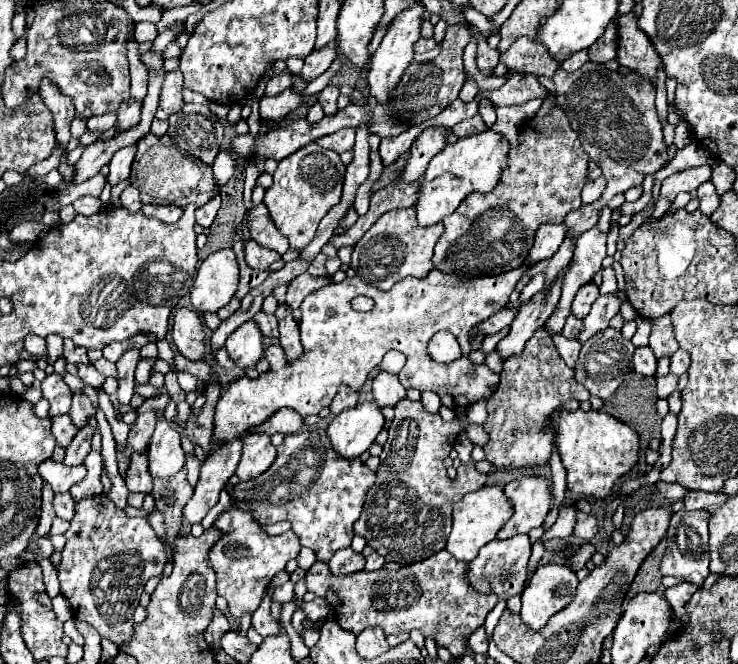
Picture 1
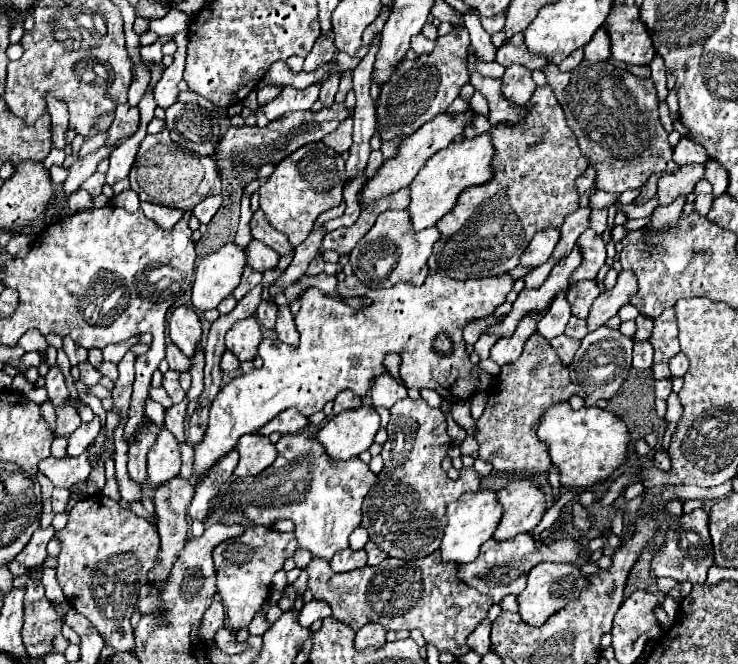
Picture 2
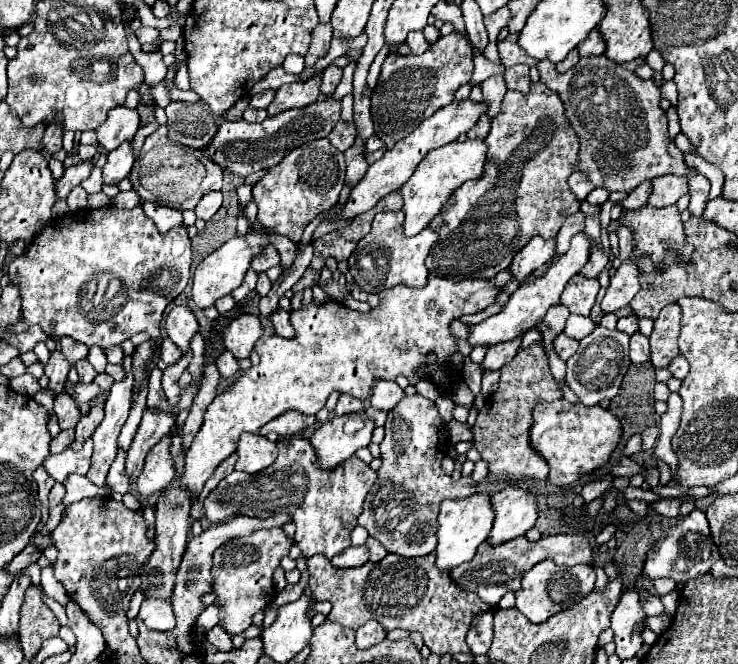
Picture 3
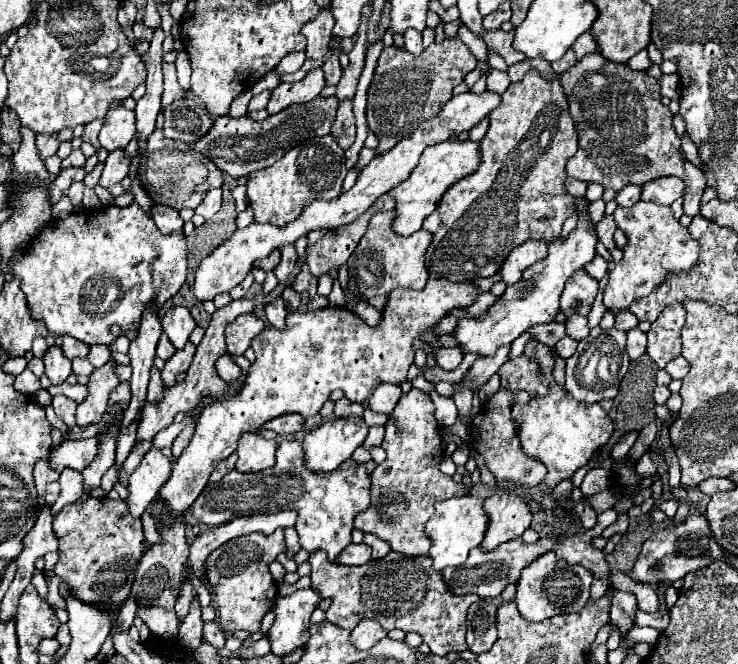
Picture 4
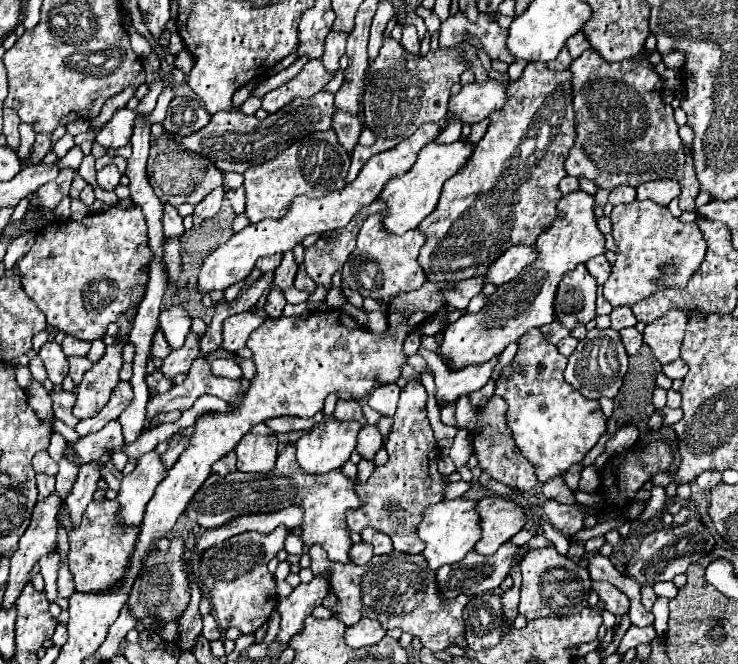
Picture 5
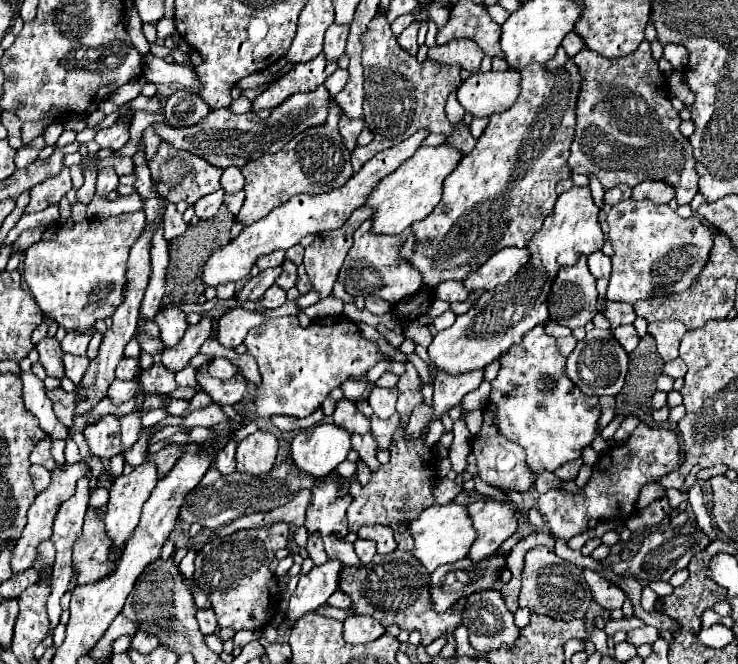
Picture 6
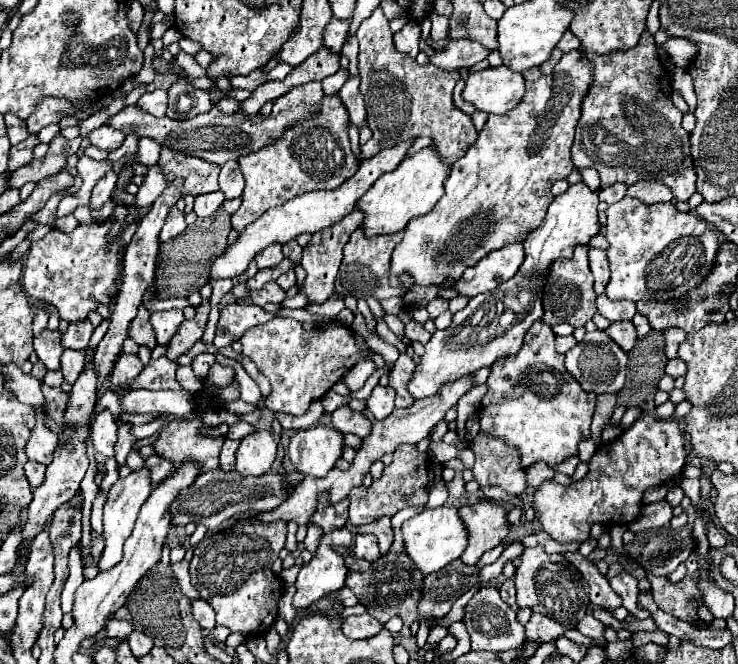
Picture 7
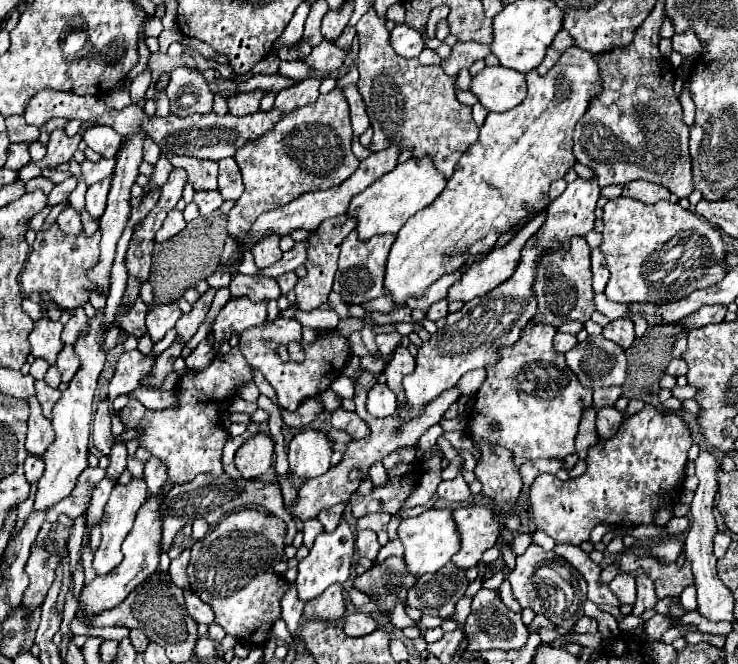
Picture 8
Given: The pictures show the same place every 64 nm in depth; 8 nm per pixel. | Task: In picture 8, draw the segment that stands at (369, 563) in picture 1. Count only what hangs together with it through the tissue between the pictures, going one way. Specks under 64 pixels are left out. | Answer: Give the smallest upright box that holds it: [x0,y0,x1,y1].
[358,514,390,546]

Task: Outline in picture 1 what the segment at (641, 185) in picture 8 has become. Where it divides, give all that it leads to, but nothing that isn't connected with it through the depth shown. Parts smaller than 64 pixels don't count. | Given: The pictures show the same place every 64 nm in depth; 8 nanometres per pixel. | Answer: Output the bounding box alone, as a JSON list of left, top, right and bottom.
[660,166,710,202]

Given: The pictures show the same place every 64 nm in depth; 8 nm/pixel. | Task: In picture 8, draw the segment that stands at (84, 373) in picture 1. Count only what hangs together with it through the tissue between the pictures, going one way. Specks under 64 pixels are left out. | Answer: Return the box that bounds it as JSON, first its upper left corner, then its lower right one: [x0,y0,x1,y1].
[56,344,80,382]

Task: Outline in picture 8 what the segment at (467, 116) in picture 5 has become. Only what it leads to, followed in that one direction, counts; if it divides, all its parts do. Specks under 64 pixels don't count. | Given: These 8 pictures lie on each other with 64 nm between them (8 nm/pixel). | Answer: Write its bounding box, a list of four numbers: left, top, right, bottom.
[472,66,526,112]

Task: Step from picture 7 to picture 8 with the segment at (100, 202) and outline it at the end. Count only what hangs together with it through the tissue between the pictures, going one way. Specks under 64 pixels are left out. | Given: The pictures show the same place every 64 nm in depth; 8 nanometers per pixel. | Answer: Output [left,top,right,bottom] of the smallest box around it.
[86,178,110,220]

